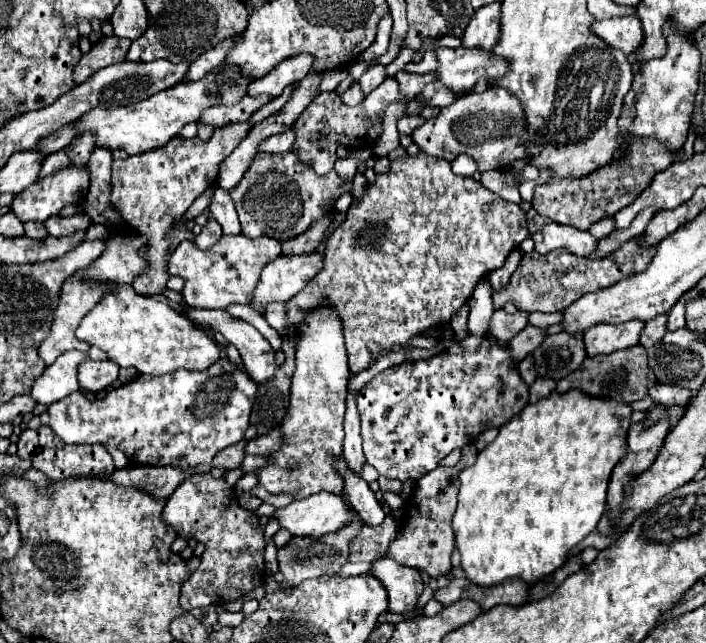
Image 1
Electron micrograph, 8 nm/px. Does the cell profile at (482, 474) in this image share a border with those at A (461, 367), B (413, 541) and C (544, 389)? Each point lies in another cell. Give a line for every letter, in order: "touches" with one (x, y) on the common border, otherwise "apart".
A: touches (513, 416)
B: touches (457, 496)
C: touches (542, 397)

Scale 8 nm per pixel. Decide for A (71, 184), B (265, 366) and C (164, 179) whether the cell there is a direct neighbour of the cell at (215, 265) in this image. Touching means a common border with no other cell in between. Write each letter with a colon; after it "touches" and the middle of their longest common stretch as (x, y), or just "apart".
A: apart
B: touches (203, 308)
C: touches (182, 241)

